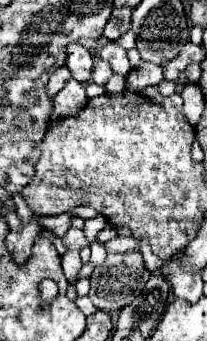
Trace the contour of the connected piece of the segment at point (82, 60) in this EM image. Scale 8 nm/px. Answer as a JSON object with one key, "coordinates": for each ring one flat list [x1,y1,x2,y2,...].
{"coordinates":[[73,43,73,45,69,45,69,49,67,49,67,67,69,67,73,79,85,85,85,83,91,81,93,57,91,57,91,53,89,53,83,45]]}

